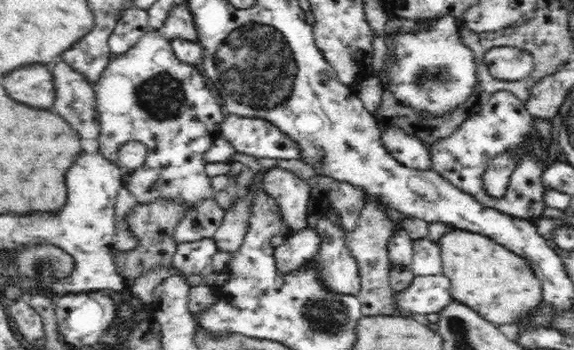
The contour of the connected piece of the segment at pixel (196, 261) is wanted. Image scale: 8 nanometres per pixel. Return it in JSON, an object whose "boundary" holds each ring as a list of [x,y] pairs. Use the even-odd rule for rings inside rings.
{"boundary":[[[212,238],[191,243],[176,243],[172,265],[183,270],[185,277],[193,277],[210,270],[212,257],[217,251]]]}

